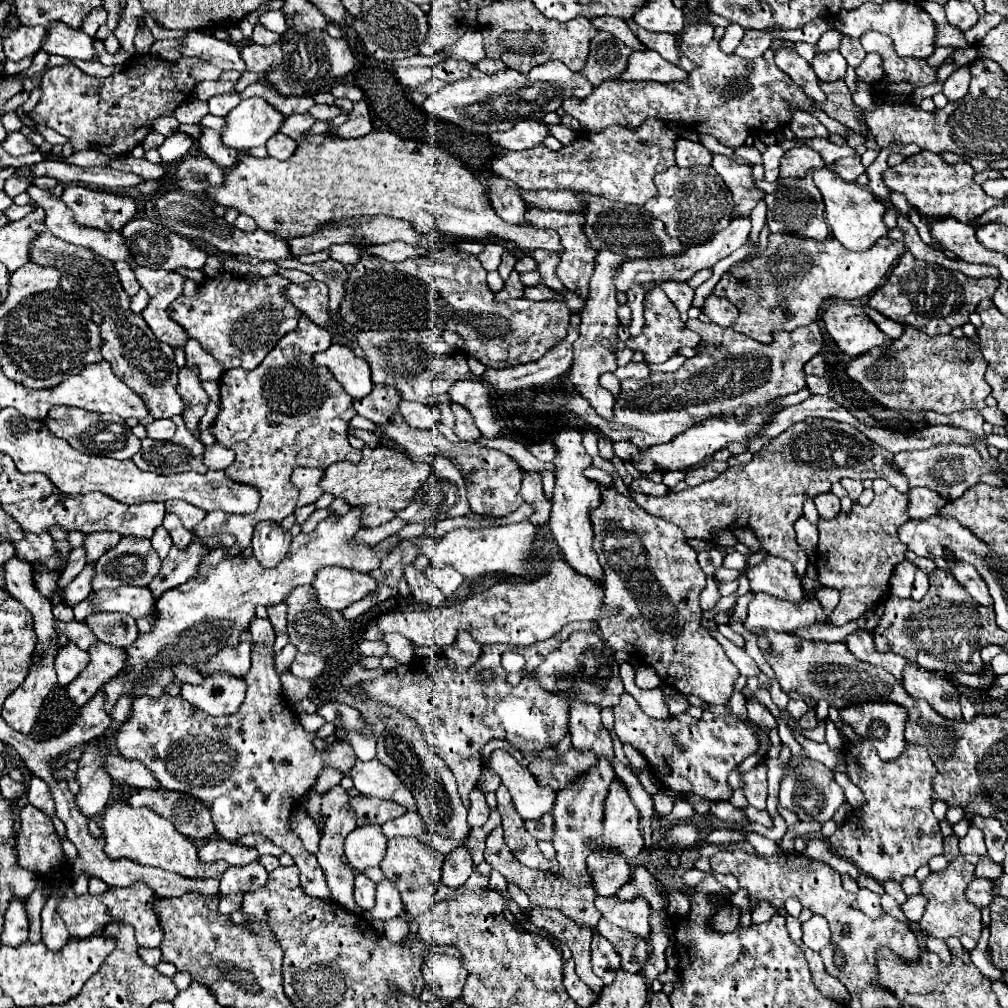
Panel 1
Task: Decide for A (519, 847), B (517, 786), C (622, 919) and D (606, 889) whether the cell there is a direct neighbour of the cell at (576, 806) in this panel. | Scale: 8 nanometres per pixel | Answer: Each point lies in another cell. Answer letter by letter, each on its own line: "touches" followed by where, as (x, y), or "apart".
A: touches (515, 857)
B: touches (554, 802)
C: touches (596, 907)
D: touches (589, 874)

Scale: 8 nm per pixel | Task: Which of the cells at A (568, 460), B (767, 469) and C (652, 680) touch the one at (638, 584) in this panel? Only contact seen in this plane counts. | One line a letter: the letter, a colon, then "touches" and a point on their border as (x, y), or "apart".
A: touches (590, 511)
B: touches (660, 518)
C: touches (655, 671)

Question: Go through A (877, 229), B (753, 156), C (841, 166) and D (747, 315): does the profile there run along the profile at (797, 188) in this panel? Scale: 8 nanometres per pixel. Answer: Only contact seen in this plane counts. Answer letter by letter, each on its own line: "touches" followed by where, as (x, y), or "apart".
A: touches (822, 202)
B: apart
C: apart
D: touches (813, 239)

